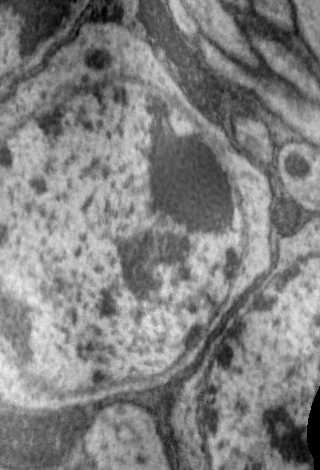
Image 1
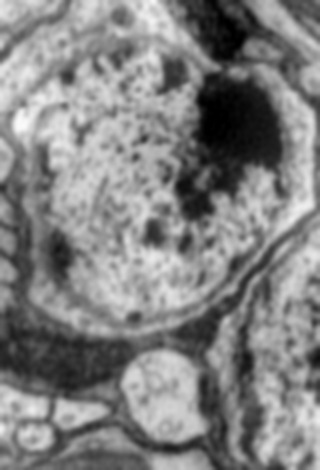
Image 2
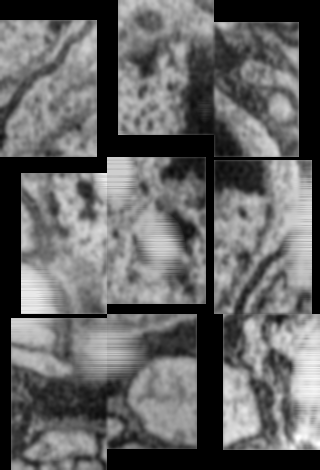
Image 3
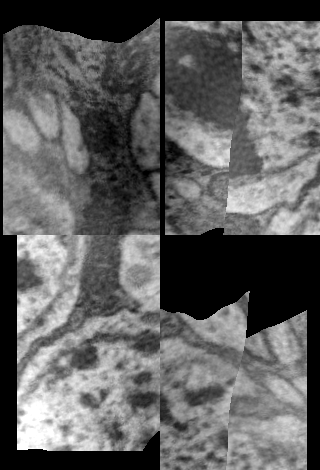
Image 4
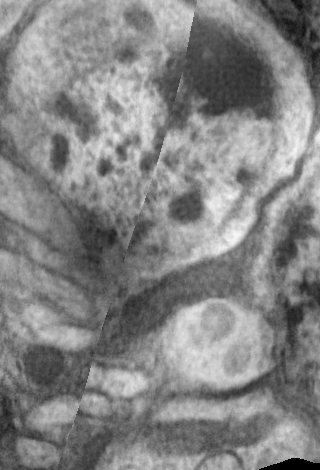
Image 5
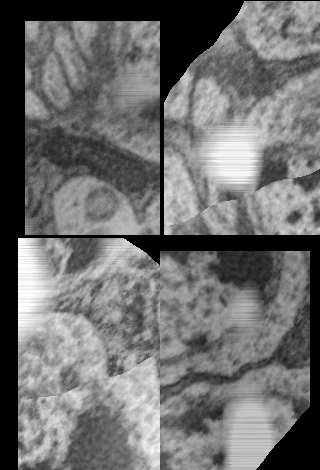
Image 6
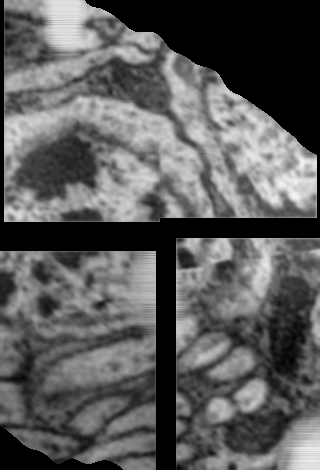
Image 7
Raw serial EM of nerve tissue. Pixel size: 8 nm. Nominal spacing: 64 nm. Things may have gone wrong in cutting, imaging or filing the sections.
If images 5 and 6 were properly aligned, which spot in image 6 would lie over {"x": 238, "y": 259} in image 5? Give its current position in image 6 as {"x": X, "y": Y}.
{"x": 154, "y": 174}

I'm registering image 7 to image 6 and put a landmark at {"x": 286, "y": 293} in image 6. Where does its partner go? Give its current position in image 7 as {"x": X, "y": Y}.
{"x": 98, "y": 110}

